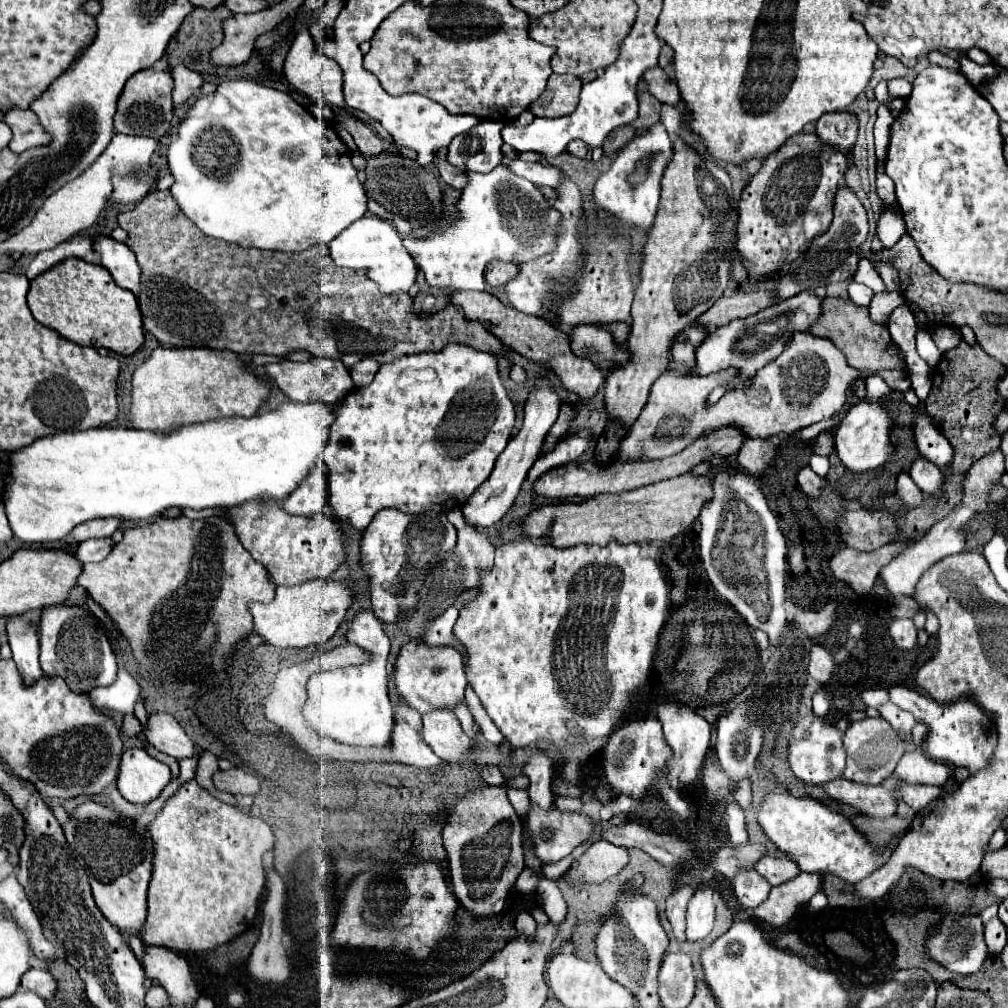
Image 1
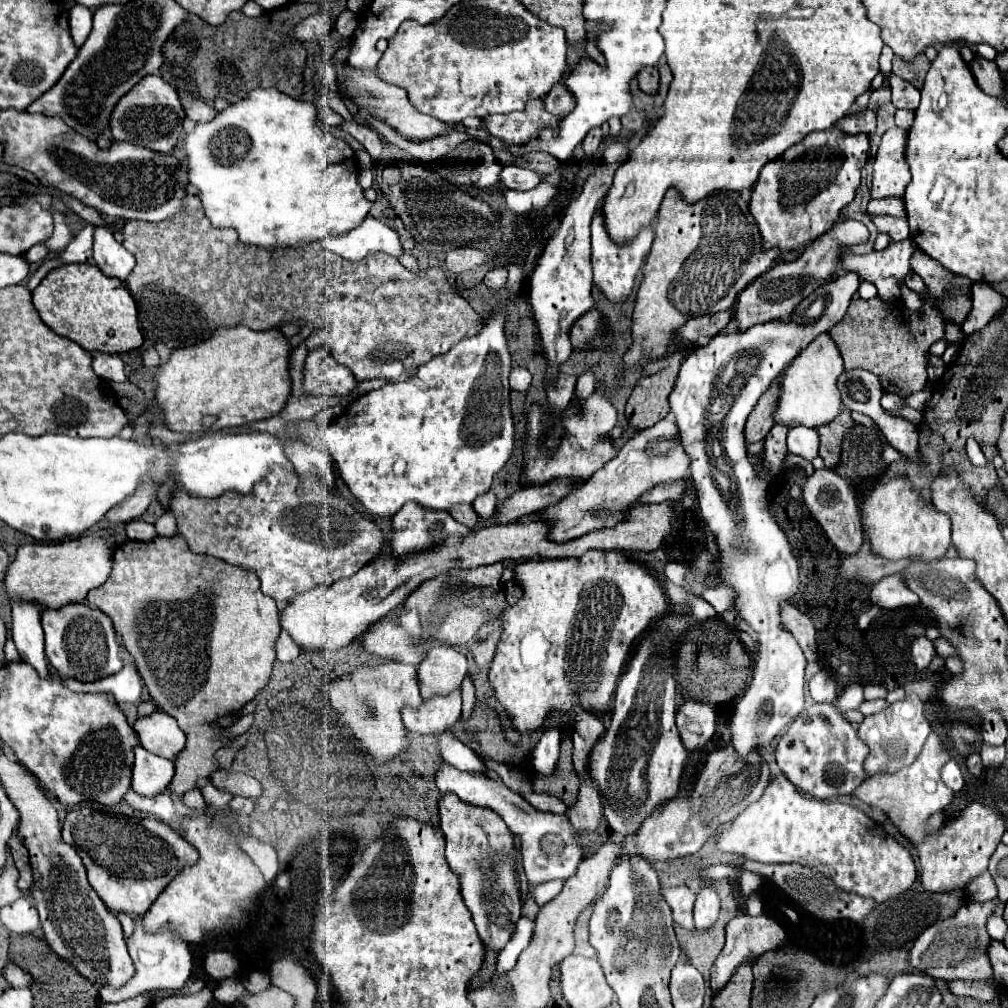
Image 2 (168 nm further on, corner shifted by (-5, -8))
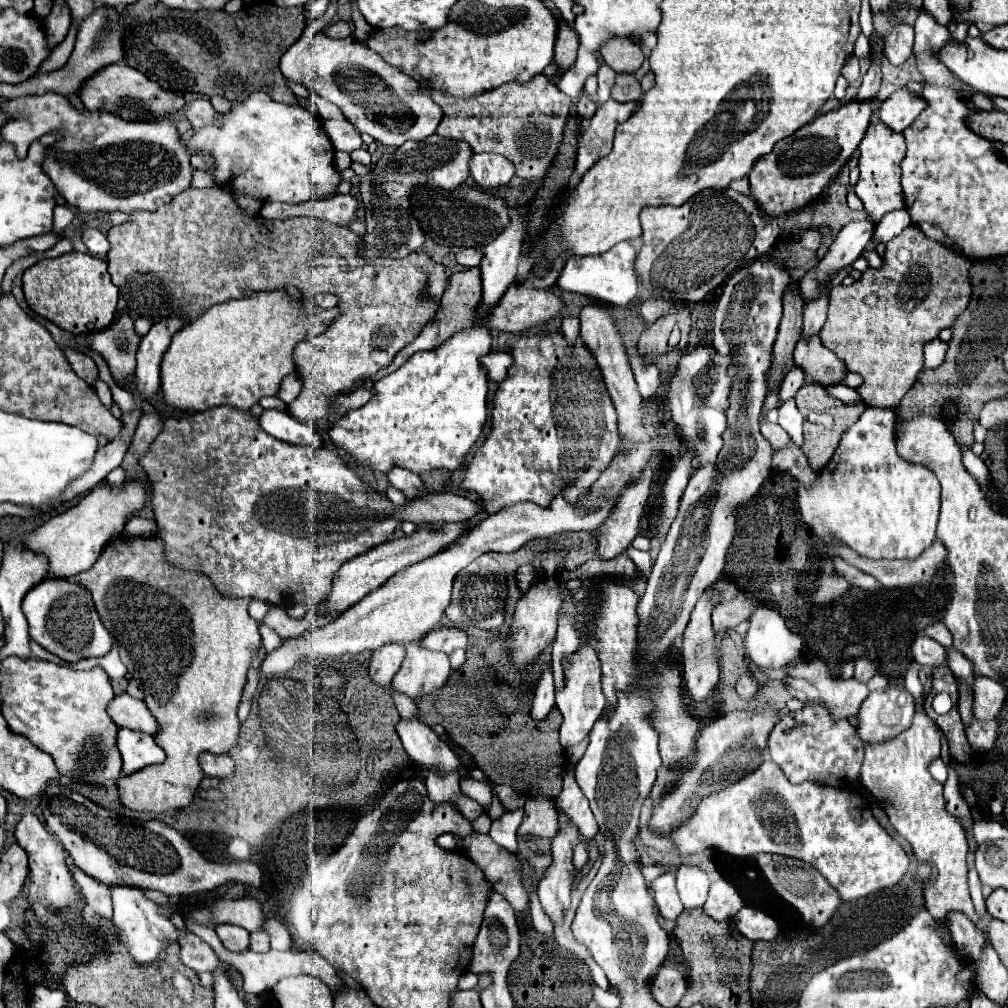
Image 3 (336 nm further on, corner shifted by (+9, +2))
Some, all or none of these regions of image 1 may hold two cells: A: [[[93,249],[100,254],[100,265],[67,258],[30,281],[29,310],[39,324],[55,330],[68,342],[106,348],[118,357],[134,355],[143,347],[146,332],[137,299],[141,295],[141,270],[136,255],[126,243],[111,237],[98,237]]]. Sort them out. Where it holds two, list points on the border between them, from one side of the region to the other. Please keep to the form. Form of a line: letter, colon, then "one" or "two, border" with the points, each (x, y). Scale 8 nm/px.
A: two, border (100, 265), (105, 267), (118, 285), (129, 289), (137, 296)

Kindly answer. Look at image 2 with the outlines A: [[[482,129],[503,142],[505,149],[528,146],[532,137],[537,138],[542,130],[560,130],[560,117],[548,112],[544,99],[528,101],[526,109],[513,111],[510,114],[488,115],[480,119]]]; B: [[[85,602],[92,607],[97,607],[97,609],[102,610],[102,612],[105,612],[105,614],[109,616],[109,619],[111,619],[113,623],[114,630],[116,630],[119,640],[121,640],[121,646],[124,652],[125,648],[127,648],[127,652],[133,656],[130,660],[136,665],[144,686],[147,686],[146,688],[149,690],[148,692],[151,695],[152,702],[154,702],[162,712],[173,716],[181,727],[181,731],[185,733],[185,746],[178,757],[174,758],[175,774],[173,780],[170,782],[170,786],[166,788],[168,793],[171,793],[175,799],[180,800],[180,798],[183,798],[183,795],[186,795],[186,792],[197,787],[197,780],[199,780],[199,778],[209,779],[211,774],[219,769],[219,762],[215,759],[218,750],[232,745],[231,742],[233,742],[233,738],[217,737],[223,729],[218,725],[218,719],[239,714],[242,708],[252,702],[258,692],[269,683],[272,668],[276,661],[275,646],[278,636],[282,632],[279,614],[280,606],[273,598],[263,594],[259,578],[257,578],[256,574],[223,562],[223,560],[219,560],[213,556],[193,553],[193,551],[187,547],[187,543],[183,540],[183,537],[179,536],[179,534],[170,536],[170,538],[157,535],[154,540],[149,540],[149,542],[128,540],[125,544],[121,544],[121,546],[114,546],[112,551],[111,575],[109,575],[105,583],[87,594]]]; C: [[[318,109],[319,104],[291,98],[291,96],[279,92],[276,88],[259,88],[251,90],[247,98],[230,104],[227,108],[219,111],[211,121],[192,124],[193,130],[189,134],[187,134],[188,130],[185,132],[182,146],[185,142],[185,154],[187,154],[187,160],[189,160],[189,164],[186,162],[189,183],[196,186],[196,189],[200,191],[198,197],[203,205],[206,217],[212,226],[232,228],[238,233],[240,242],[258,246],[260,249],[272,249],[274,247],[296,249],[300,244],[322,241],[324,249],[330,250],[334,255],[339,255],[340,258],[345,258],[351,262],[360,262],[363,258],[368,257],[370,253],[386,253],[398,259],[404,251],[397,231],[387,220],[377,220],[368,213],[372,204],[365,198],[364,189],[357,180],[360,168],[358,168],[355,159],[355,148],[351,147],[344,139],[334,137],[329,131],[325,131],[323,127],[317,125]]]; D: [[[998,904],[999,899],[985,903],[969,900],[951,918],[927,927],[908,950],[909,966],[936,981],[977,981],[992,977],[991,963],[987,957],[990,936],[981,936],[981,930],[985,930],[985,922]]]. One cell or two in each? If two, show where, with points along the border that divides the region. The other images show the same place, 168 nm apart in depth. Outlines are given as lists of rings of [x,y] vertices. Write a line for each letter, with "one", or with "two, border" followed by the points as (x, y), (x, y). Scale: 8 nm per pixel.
A: one
B: one
C: two, border (367, 212), (366, 216), (352, 229), (339, 236), (325, 236), (321, 240)
D: one

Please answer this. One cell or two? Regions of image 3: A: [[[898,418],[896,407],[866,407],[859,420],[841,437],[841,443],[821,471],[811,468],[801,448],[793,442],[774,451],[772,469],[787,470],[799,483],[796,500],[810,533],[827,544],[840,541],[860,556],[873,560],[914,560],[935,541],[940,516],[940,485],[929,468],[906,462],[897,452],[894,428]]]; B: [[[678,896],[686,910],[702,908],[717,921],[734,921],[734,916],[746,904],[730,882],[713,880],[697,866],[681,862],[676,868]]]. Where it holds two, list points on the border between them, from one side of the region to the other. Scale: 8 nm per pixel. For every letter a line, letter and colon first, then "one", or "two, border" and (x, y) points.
A: two, border (819, 471), (818, 476), (808, 487), (799, 484)
B: two, border (712, 881), (709, 884), (707, 896), (702, 907)

